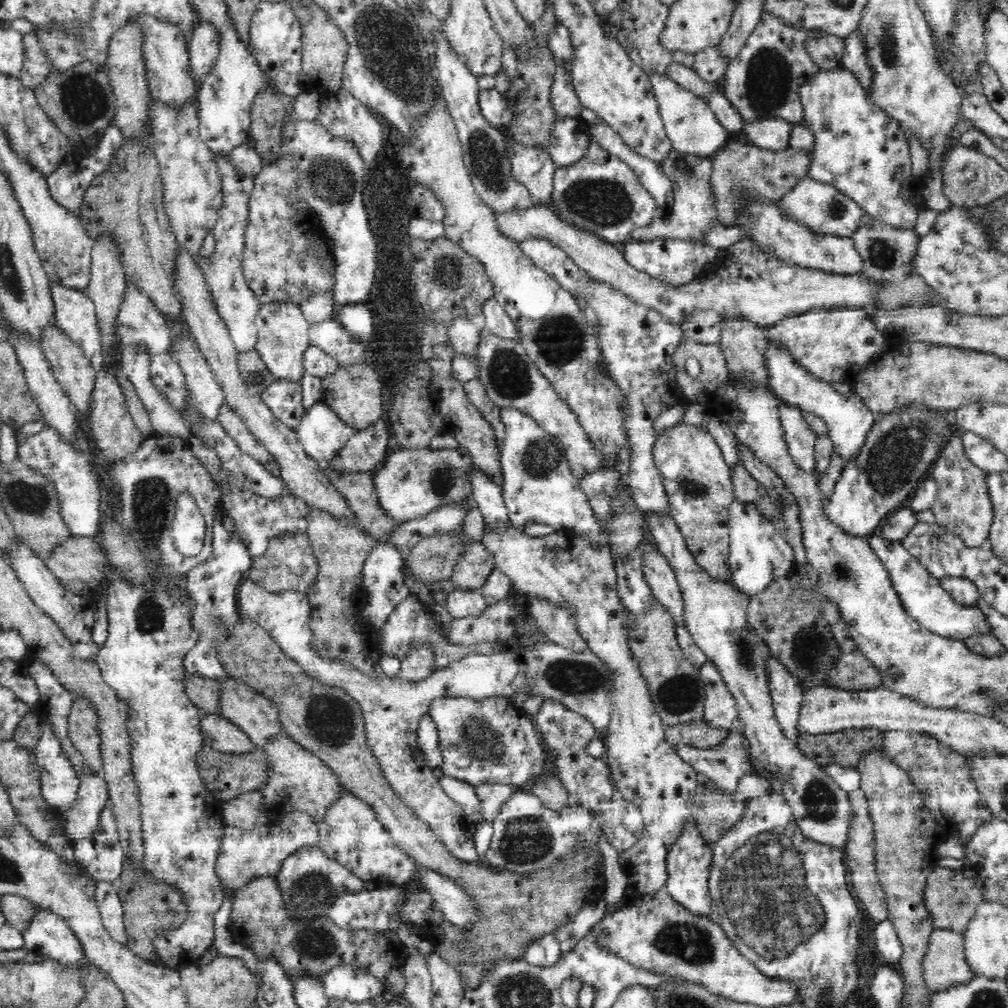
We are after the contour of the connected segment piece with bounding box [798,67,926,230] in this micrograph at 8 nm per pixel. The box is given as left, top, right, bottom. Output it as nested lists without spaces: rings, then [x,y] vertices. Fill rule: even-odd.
[[[843,67],[820,69],[799,86],[799,99],[803,106],[805,124],[814,135],[815,146],[808,177],[834,185],[836,190],[856,201],[856,204],[872,218],[877,218],[892,228],[915,230],[918,214],[926,209],[920,193],[920,182],[911,170],[909,142],[901,126],[880,110],[871,100],[866,88]]]

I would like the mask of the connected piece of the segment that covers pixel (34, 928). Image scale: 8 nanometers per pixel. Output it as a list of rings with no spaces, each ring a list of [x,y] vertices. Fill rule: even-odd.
[[[40,909],[31,926],[23,932],[24,948],[46,956],[64,966],[76,966],[86,962],[82,943],[68,924],[58,915]]]

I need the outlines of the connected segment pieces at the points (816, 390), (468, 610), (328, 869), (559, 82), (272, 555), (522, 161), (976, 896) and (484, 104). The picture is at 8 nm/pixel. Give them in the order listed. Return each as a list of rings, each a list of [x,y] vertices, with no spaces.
[[[772,341],[767,342],[765,350],[766,367],[768,370],[768,385],[778,399],[797,407],[804,413],[810,413],[822,417],[827,425],[830,439],[834,443],[834,453],[842,457],[844,462],[851,461],[851,458],[858,456],[862,450],[868,432],[874,426],[874,414],[854,394],[850,398],[838,394],[828,382],[816,379],[800,367],[794,361],[788,350],[782,345],[776,345]]]
[[[454,589],[445,600],[445,608],[453,618],[480,616],[488,606],[481,589]]]
[[[306,846],[282,862],[280,872],[274,877],[282,891],[284,907],[290,919],[314,919],[324,917],[342,891],[356,893],[364,891],[364,882],[345,866],[331,860],[318,846]]]
[[[561,65],[554,73],[550,100],[555,115],[560,118],[577,118],[582,110],[580,99],[573,87],[573,77]]]
[[[284,533],[270,538],[268,548],[262,556],[253,557],[250,570],[245,577],[270,592],[291,590],[307,594],[309,586],[316,580],[317,572],[318,563],[307,533]]]
[[[507,133],[512,162],[512,176],[523,184],[532,196],[534,204],[548,204],[553,189],[556,166],[542,147],[524,146]]]
[[[938,866],[929,876],[924,890],[924,902],[930,912],[933,929],[952,930],[963,934],[974,917],[980,902],[983,901],[982,887],[976,880],[964,874],[964,870],[951,870]]]
[[[495,88],[479,90],[479,107],[482,116],[495,128],[502,128],[506,132],[509,122],[513,119],[511,107],[504,93]]]

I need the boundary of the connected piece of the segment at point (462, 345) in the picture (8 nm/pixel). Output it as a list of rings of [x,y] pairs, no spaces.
[[[466,315],[454,318],[447,329],[454,352],[476,357],[481,338],[480,330],[480,322],[474,321]]]

